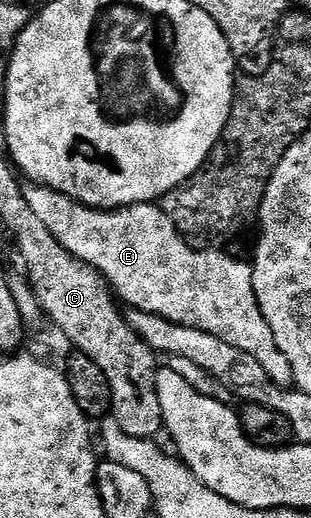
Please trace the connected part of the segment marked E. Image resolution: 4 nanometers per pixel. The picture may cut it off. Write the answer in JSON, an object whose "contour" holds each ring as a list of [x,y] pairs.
{"contour":[[[29,184],[24,187],[24,192],[27,204],[31,204],[35,216],[43,220],[43,228],[47,228],[47,232],[51,232],[51,236],[55,236],[55,240],[59,240],[59,244],[63,244],[63,248],[67,248],[71,256],[95,267],[110,287],[122,299],[125,297],[129,301],[128,305],[132,309],[146,310],[153,315],[163,316],[172,323],[219,336],[219,340],[232,344],[234,348],[251,352],[251,356],[255,356],[255,360],[263,364],[267,376],[271,376],[275,384],[286,388],[294,385],[291,364],[287,364],[287,356],[279,352],[275,336],[271,333],[271,324],[267,324],[259,308],[259,300],[253,287],[253,268],[248,261],[236,262],[223,250],[193,249],[175,228],[173,221],[161,211],[160,205],[154,203],[127,206],[124,210],[110,212],[92,210],[63,192],[55,192],[46,186]]]}

